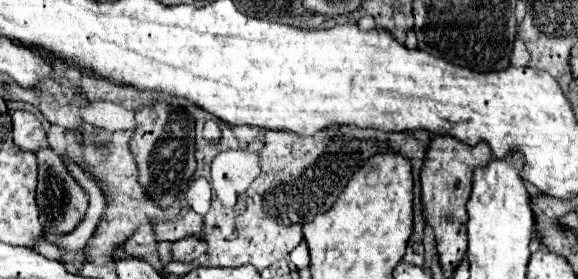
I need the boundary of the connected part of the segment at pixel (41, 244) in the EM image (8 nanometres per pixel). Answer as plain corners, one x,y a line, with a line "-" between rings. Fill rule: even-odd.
48,239
37,240
35,244
35,251
45,256
46,258
57,260
61,262
60,249
52,244

